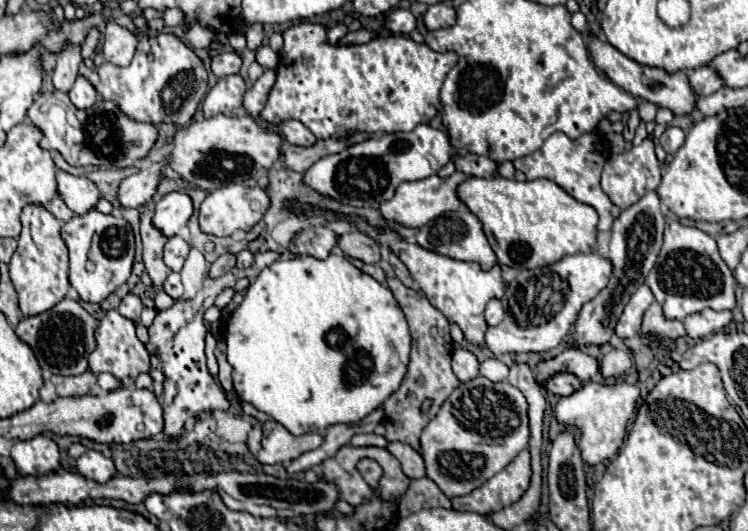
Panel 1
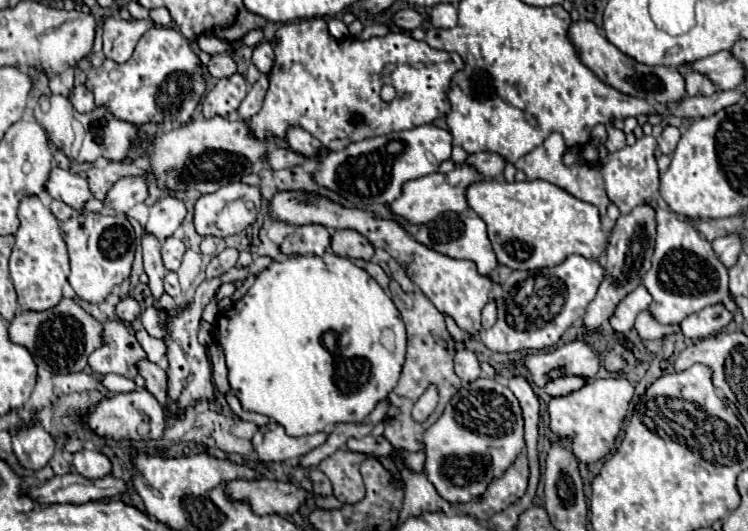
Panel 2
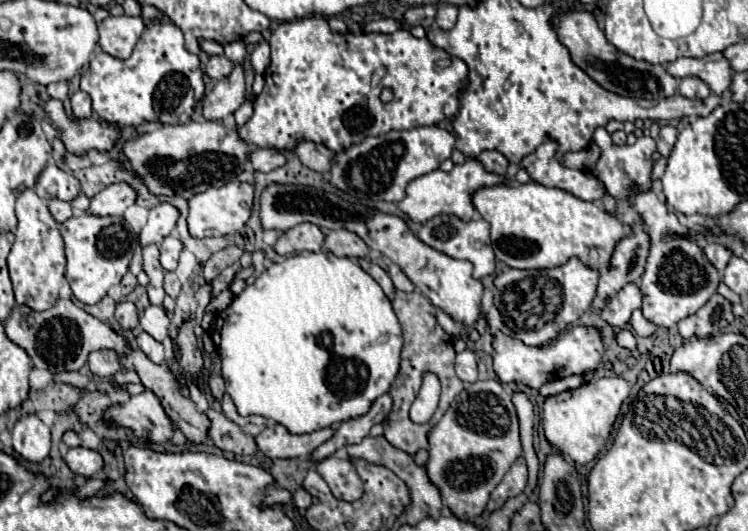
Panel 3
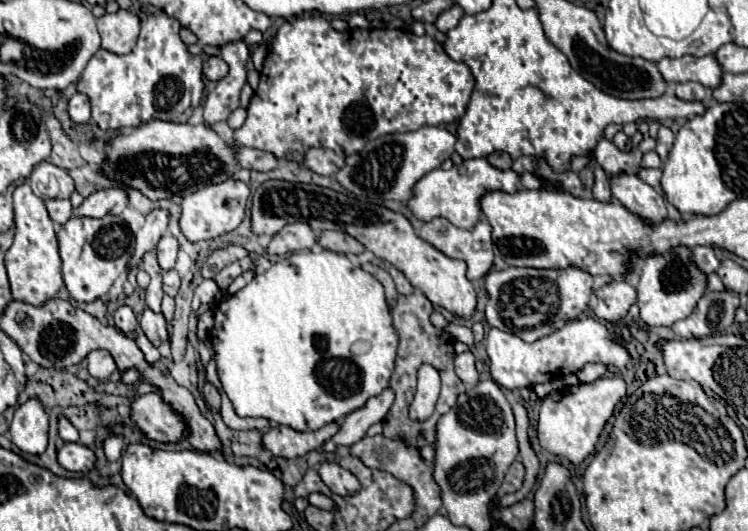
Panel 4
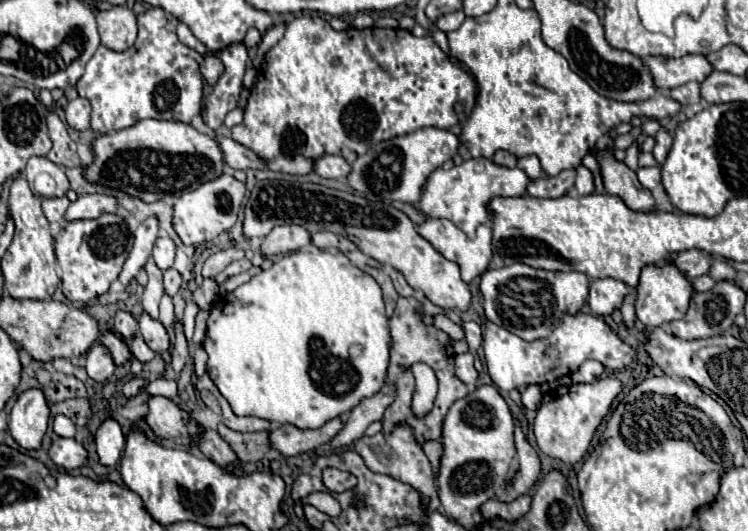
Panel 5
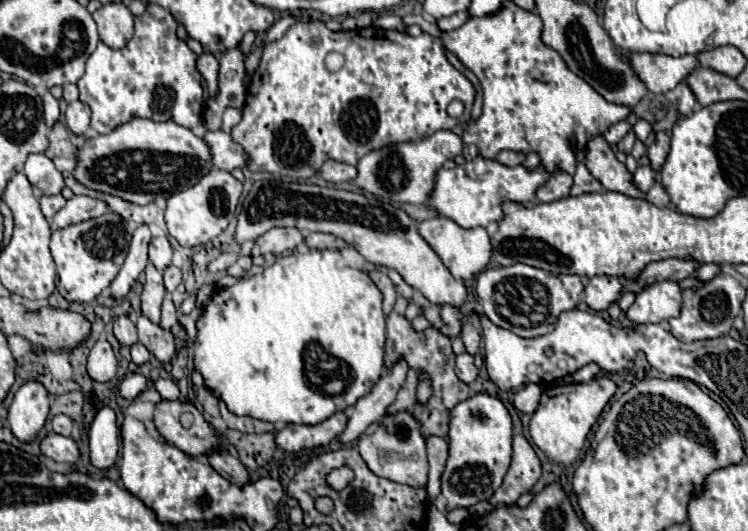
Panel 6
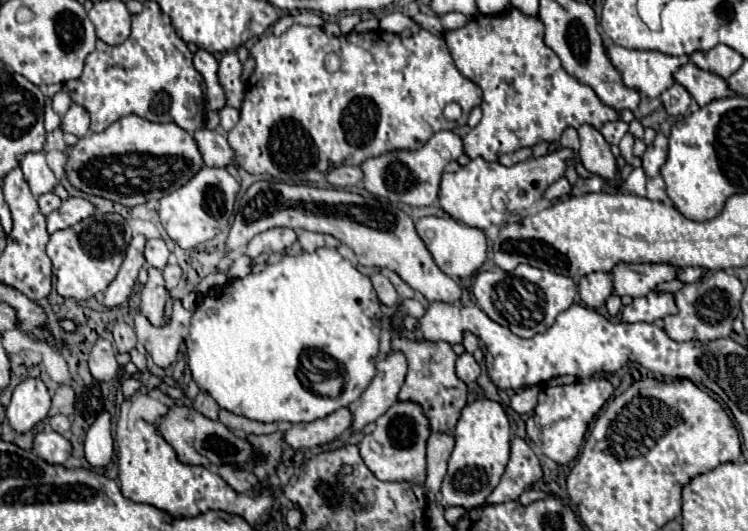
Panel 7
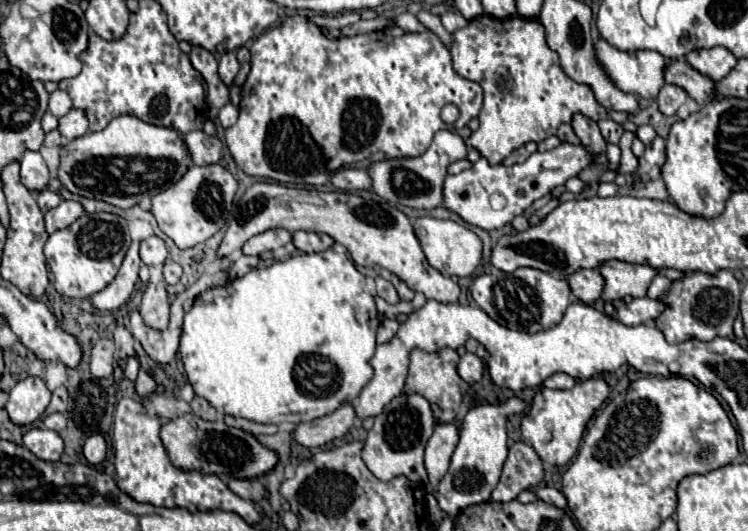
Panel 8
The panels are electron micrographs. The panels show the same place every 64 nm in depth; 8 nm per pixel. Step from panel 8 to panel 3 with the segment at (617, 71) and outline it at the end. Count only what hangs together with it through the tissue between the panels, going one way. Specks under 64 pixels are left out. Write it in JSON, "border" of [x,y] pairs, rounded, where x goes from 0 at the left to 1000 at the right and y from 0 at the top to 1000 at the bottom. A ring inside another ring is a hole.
{"border":[[[965,98],[947,102],[941,109],[909,109],[904,117],[890,121],[890,132],[904,143],[904,147],[917,147],[917,143],[930,143],[941,151],[955,177],[971,177],[979,154],[979,124],[973,113],[968,113]]]}

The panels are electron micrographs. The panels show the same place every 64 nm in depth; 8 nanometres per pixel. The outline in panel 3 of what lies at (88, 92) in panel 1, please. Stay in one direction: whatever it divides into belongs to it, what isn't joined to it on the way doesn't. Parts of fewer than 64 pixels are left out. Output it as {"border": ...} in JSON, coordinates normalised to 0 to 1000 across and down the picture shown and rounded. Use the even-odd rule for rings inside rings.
{"border":[[[110,169],[99,173],[94,181],[94,192],[96,192],[96,215],[102,222],[118,222],[118,218],[123,218],[123,185],[115,173],[110,173]]]}

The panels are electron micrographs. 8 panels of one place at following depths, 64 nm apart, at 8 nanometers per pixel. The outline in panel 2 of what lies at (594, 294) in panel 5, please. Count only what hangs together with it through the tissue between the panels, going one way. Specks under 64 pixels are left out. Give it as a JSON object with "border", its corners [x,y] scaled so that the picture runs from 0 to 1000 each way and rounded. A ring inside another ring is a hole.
{"border":[[[856,535],[845,554],[840,554],[824,580],[821,595],[816,599],[816,614],[829,629],[829,633],[840,633],[848,621],[848,606],[850,595],[866,580],[866,573],[872,573],[872,557],[869,550],[861,542],[861,535]]]}

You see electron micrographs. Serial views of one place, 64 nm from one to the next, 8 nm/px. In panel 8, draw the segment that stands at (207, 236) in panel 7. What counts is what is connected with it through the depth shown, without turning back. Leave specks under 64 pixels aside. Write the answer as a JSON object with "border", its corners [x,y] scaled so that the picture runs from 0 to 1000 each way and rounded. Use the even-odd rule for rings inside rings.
{"border":[[[254,313],[241,343],[203,373],[203,403],[209,407],[214,433],[227,444],[238,467],[257,467],[302,426],[316,358],[318,343],[299,313]]]}

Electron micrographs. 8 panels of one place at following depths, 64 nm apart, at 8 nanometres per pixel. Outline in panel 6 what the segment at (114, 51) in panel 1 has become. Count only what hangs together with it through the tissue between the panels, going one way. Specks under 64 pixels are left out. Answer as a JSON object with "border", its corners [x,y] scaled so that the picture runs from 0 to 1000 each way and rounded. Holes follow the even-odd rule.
{"border":[[[163,4],[139,8],[123,30],[126,41],[131,45],[134,75],[147,90],[166,90],[166,83],[176,75],[179,30]]]}

